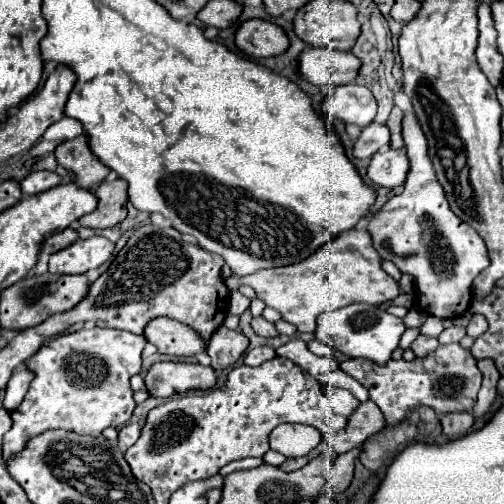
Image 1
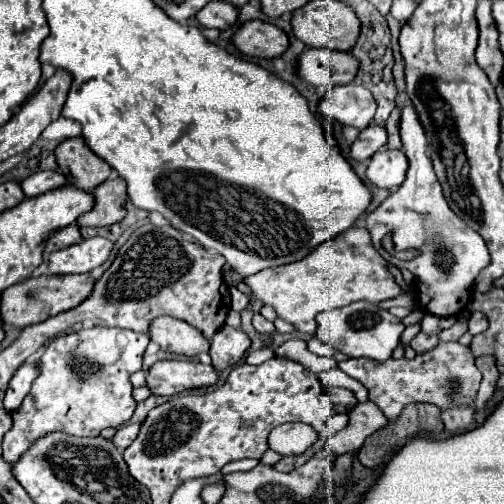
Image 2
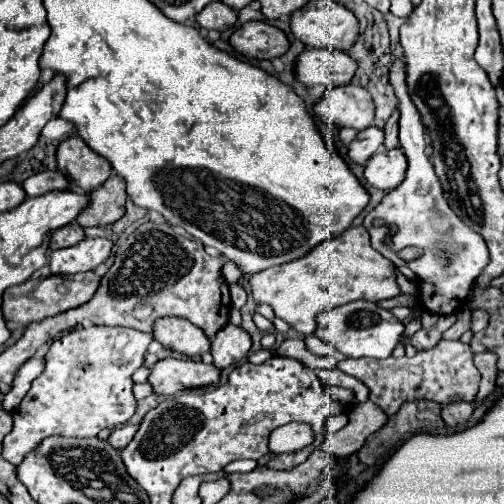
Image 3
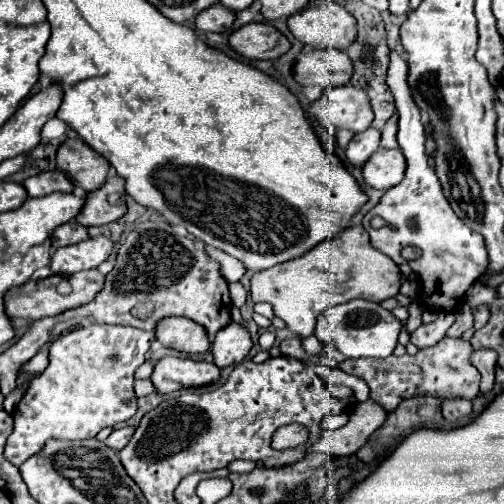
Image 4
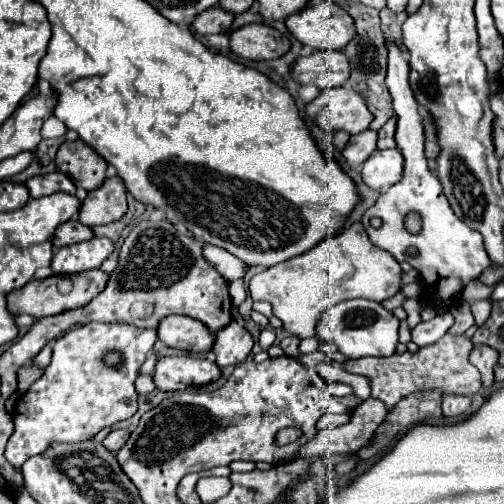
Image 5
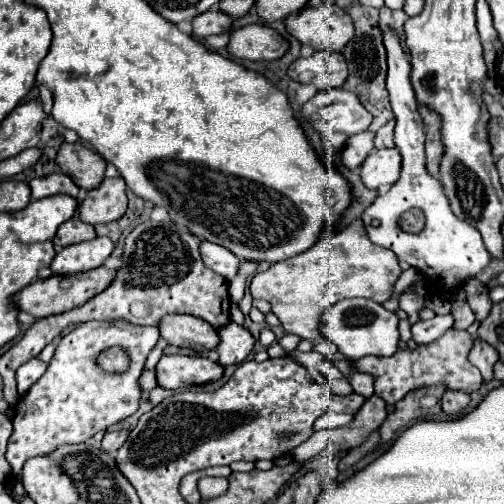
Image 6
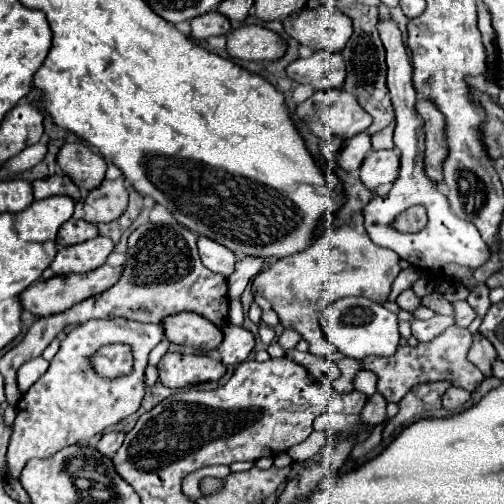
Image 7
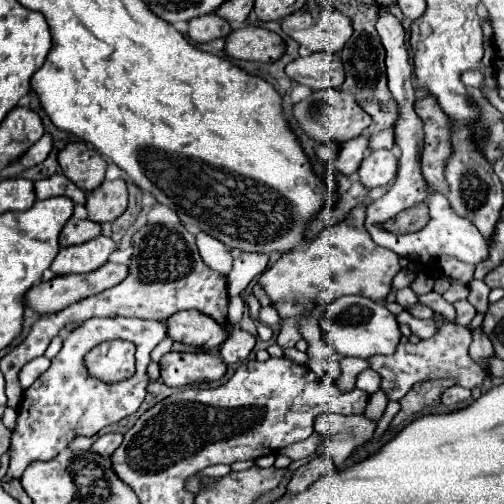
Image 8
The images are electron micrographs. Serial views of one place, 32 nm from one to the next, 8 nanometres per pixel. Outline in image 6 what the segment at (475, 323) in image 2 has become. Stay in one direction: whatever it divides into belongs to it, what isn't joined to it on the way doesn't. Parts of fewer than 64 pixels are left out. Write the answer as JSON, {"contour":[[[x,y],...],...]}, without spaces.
{"contour":[[[488,294],[470,296],[470,298],[468,298],[468,304],[470,304],[470,308],[474,310],[476,320],[480,320],[480,322],[482,322],[482,320],[488,316],[488,312],[490,312],[490,308],[492,308],[492,302],[490,302]]]}

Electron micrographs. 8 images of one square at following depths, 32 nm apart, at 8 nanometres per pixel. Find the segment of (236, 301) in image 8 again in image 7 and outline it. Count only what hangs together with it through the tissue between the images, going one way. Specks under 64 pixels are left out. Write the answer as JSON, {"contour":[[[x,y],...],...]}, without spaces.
{"contour":[[[239,299],[230,301],[228,317],[229,322],[235,325],[239,325],[239,318],[243,318],[244,312],[241,301]]]}

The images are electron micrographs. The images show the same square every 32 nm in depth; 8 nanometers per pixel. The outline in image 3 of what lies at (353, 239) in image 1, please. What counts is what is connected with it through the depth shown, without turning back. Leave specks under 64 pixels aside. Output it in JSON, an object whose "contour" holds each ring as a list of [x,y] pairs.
{"contour":[[[352,226],[340,236],[320,242],[320,246],[312,248],[312,252],[300,260],[252,274],[250,286],[254,302],[270,304],[278,318],[304,336],[314,334],[316,316],[328,308],[360,298],[368,302],[380,302],[400,294],[396,266],[370,246],[370,236],[364,226]]]}

